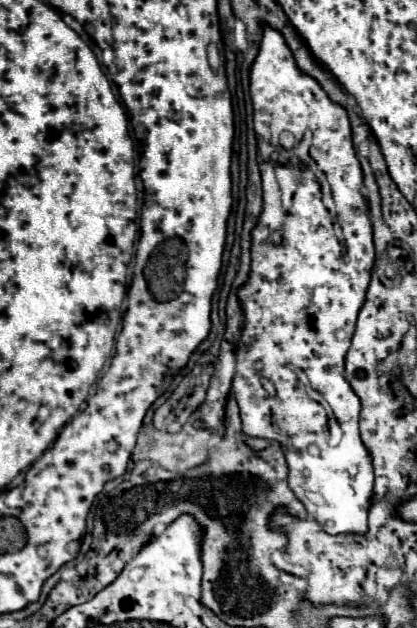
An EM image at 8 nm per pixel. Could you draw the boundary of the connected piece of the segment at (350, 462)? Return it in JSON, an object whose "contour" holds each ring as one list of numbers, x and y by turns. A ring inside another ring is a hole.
{"contour":[[265,29,259,45,259,55,251,67,251,99,255,133,272,146,279,146,281,131,292,133,297,141,304,135,305,128,313,133,309,155,315,159,317,167,327,175,327,181,331,185,331,193,337,205,337,218,329,215,329,211,325,209,321,201,321,191,313,173,303,173,299,187,293,195,291,209,283,211,281,193,275,179,276,164,269,163,275,161,261,163,263,213,259,217,257,227,251,233,253,261,251,261,249,281,239,291,239,299,245,309,245,325,237,339,239,357,237,357,237,371,233,377,233,393,241,409,243,432,250,437,272,439,281,443,281,449,289,465,291,491,307,507,307,513,315,521,319,521,329,535,349,533,349,531,365,533,367,507,369,507,369,497,373,493,373,467,369,461,369,453,363,447,359,437,359,427,357,427,359,409,361,409,359,397,345,381,343,361,351,345,357,313,365,301,365,289,371,277,375,249,373,249,367,203,361,195,361,189,363,189,361,165,357,161,357,153,351,143,351,123,345,109,341,109,341,105,333,105,333,101,329,101,321,85,317,85,317,81,313,81,311,77,305,77,305,73,301,73,297,65,293,65,293,55,289,53,289,49,285,49,281,33,277,33,275,29],[257,359,267,361,267,365,261,371,255,371,253,367,253,361],[289,365,305,371,311,389,315,389,313,395,307,395,305,385,297,379,297,375,289,369]]}

